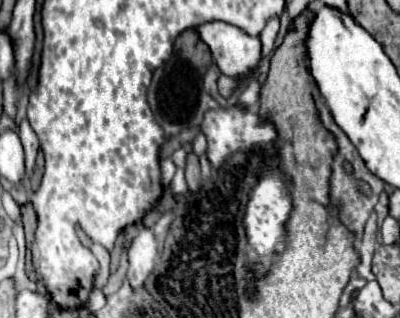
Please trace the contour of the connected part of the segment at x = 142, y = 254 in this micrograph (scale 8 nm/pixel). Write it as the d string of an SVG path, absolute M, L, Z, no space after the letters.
M137 223L137 237L129 247L129 271L127 279L133 289L141 289L151 275L157 259L157 241L151 229L145 229L143 223Z

